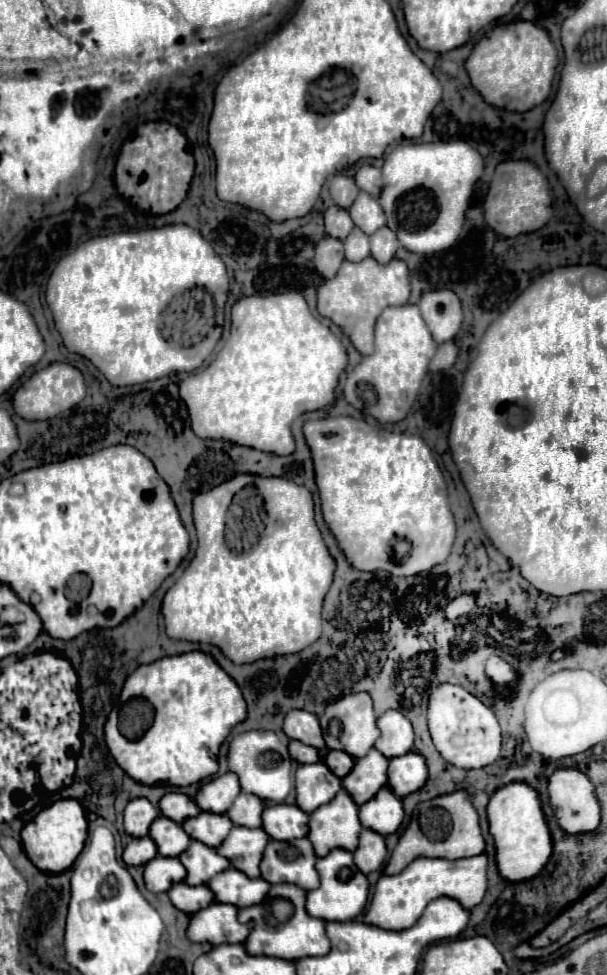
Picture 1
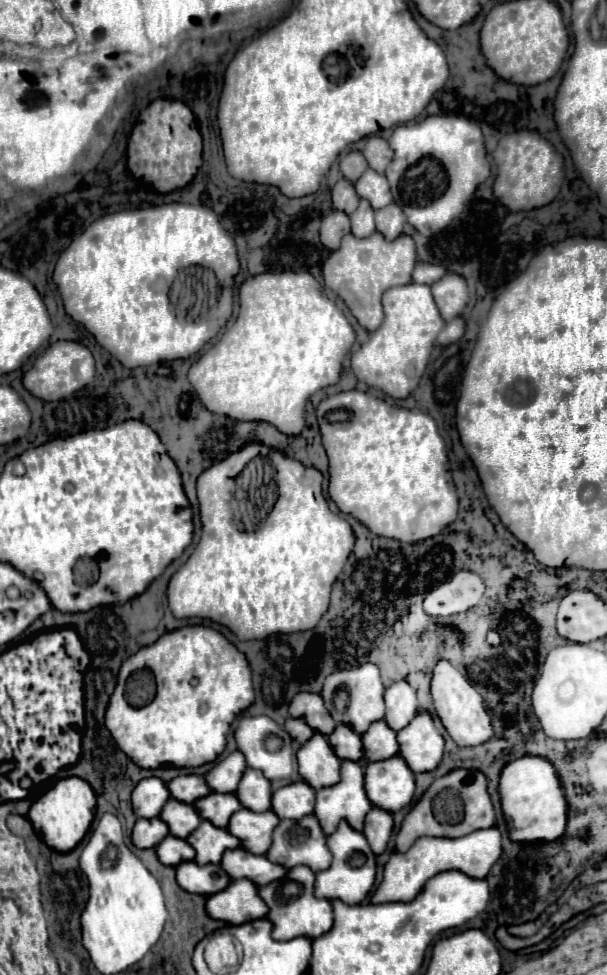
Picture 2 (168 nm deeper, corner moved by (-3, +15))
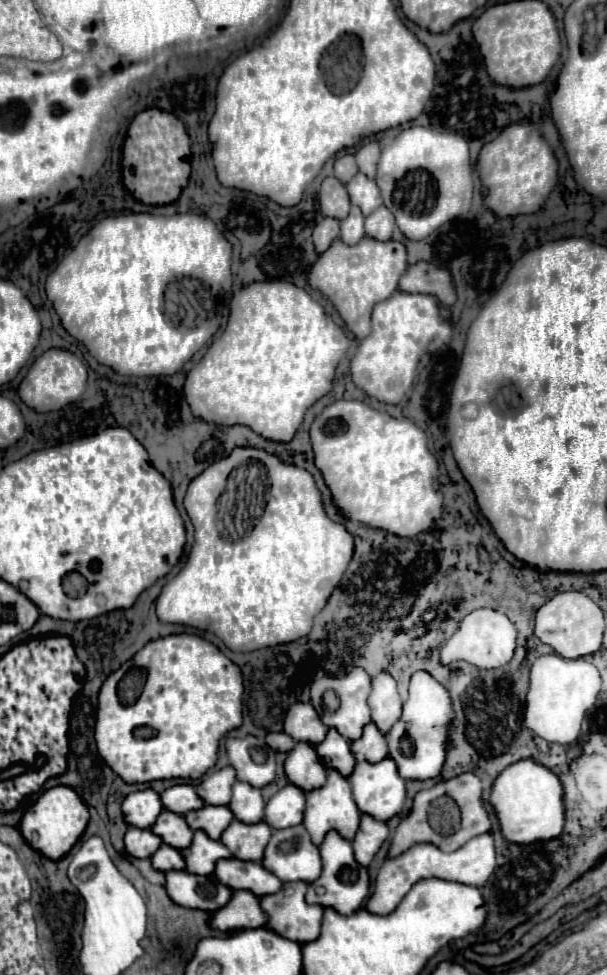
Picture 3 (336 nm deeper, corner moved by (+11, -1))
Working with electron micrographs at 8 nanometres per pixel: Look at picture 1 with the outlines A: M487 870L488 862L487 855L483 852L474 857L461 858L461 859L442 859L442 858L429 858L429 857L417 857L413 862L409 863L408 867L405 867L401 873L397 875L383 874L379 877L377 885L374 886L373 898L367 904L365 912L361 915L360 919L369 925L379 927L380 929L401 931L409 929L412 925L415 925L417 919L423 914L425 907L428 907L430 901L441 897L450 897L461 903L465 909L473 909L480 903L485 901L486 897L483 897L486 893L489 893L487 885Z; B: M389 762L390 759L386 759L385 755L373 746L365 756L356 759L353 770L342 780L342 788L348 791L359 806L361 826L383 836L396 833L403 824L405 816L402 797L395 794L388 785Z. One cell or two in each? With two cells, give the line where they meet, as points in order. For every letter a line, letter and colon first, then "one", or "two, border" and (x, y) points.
A: one
B: two, border (387, 784), (373, 795), (359, 806)

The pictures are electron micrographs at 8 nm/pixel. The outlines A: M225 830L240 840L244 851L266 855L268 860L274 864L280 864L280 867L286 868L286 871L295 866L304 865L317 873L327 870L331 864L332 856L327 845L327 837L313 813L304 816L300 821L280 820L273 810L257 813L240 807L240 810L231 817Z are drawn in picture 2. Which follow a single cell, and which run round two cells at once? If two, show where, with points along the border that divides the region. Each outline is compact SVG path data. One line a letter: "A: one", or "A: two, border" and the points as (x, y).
A: two, border (281, 820), (272, 831), (272, 840), (265, 854)

